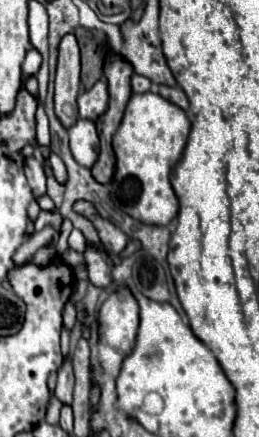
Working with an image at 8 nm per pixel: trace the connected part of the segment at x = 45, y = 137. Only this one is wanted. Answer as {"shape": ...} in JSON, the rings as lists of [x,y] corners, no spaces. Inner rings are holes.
{"shape":[[[38,102],[37,111],[35,114],[36,119],[36,140],[42,146],[48,146],[51,143],[51,134],[49,130],[49,121],[45,113],[44,106]]]}

